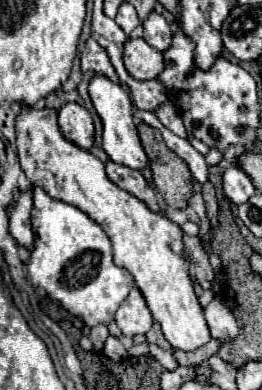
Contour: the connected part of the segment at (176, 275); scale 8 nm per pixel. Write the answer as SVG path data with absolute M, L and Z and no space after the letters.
M24 109L16 119L16 141L18 159L30 183L34 187L42 187L50 197L82 209L106 231L112 241L114 263L130 271L168 343L182 351L196 351L204 347L212 335L204 319L204 309L194 293L190 257L184 253L182 229L170 219L152 213L140 199L114 185L106 177L104 163L98 157L66 141L60 135L56 111Z

